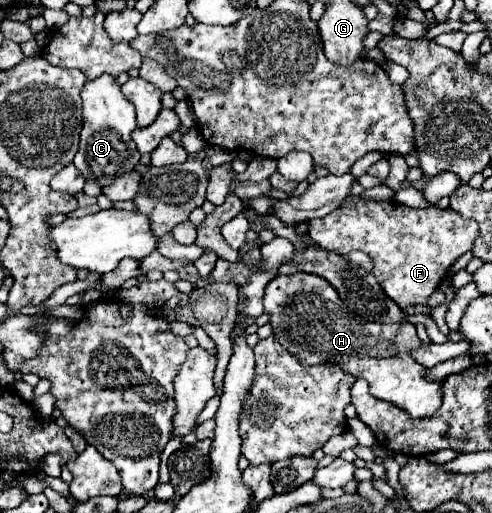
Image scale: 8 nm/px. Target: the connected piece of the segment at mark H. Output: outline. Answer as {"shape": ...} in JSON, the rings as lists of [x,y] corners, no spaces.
{"shape":[[[294,274],[290,278],[274,278],[264,292],[264,312],[270,316],[272,336],[280,342],[292,356],[296,356],[304,366],[316,364],[338,364],[344,372],[352,374],[354,378],[364,378],[370,386],[370,394],[378,400],[388,400],[400,408],[404,408],[412,418],[432,416],[442,404],[442,384],[428,382],[424,378],[424,368],[418,364],[410,352],[422,346],[420,338],[416,336],[414,324],[400,322],[400,324],[372,324],[364,322],[358,316],[348,314],[346,304],[334,292],[334,288],[320,276],[312,274]]]}

